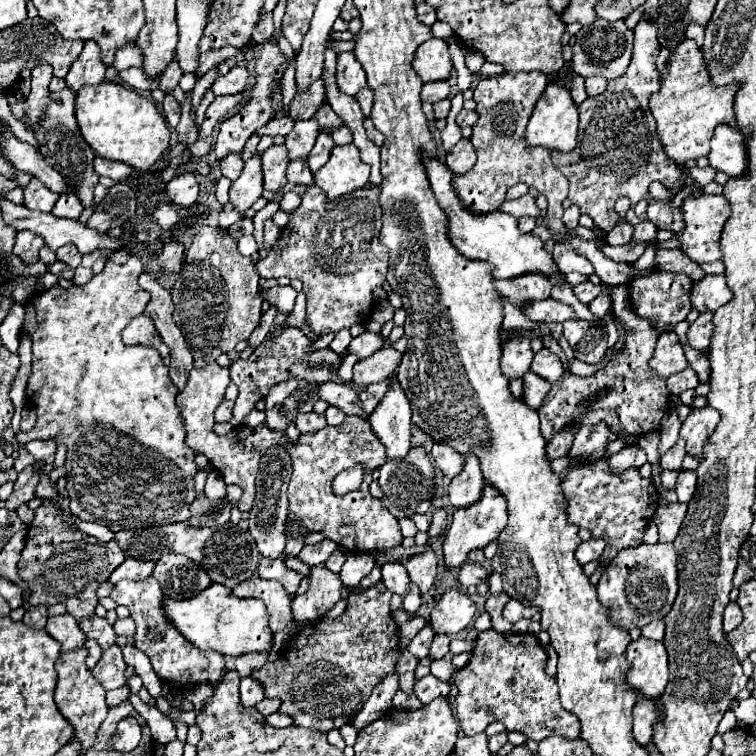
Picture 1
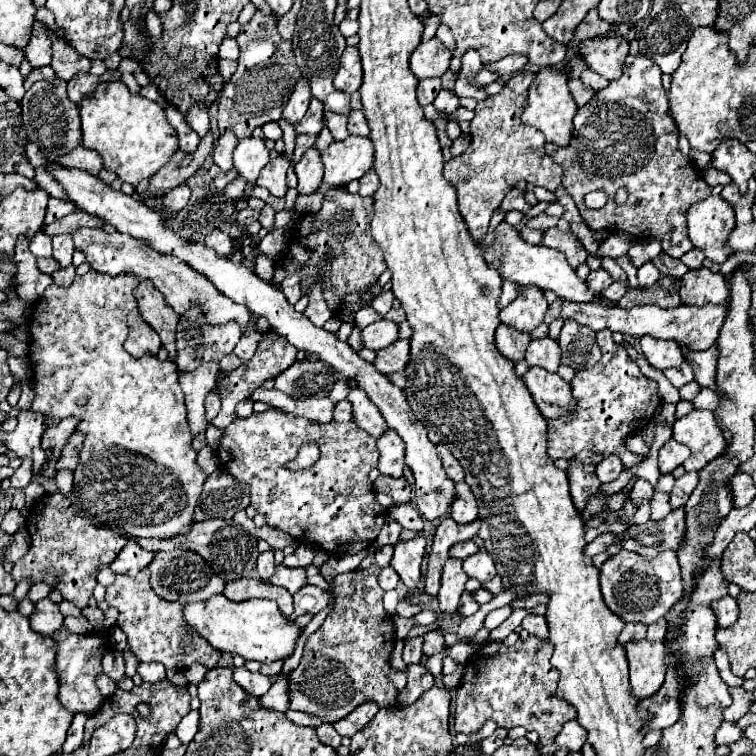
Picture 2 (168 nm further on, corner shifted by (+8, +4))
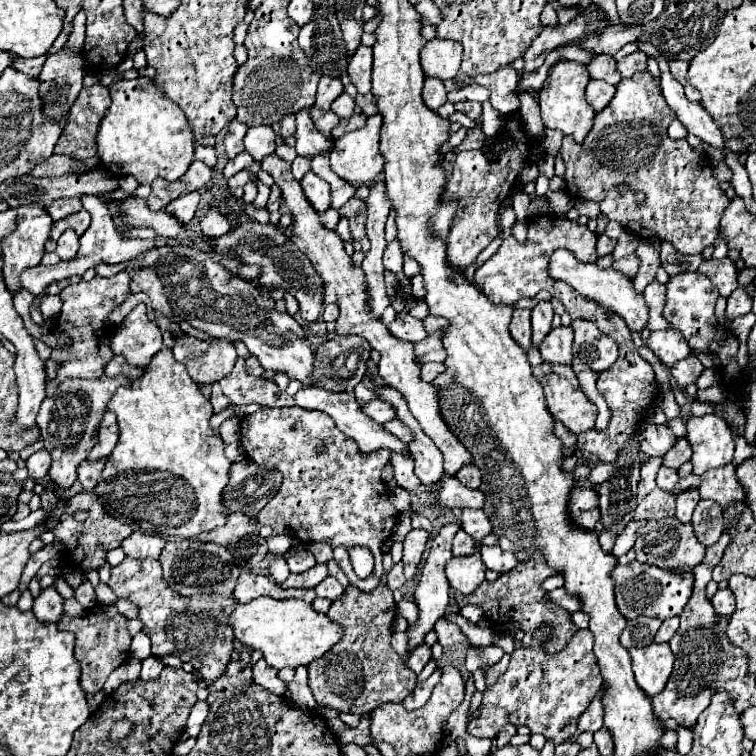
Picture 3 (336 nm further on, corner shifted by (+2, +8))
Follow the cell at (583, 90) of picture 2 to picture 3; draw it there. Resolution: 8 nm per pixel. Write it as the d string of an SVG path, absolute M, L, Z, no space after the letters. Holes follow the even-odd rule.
M592 79L586 87L586 99L594 111L602 111L610 103L610 99L614 97L614 91L616 91L614 85L610 85L606 81L594 81Z

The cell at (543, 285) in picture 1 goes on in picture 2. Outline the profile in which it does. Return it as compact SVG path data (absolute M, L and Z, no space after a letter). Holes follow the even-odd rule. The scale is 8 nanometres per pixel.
M520 287L518 299L500 311L500 319L518 331L532 333L544 321L546 309L548 303L542 291L536 291L536 287Z

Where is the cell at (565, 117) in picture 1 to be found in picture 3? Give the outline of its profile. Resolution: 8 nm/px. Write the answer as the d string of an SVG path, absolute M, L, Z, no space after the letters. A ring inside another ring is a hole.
M558 61L546 79L546 85L538 91L538 101L540 101L540 115L542 123L548 129L558 129L564 135L572 135L576 143L582 143L586 133L592 127L592 119L596 111L588 105L584 97L586 83L590 81L590 75L586 71L586 65L574 63L574 61Z

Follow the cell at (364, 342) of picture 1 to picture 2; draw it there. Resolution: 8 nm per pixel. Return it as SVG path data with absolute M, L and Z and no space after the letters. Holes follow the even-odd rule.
M380 319L372 325L368 325L362 331L362 335L364 335L364 345L368 349L380 351L380 349L392 345L394 341L398 341L398 323L388 321L388 319Z

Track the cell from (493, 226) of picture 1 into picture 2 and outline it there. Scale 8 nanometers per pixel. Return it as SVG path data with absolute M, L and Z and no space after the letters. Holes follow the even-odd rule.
M500 223L498 225L498 237L492 243L492 247L488 251L484 251L484 259L488 263L492 263L494 259L500 257L500 249L506 249L506 257L502 257L502 277L510 279L518 285L534 285L542 291L550 289L554 291L562 301L574 301L574 303L596 303L596 301L604 301L604 297L596 291L592 291L584 279L580 279L576 275L576 271L568 265L566 255L562 251L556 249L548 249L548 247L540 247L540 245L528 245L520 239L520 235L516 231L512 231L510 225Z

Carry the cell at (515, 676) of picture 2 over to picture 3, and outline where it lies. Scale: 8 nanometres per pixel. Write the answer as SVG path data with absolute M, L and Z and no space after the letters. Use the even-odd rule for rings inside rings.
M540 627L534 631L528 647L516 649L510 655L506 673L500 675L494 685L484 689L480 713L468 723L470 735L492 739L506 723L528 725L532 733L542 733L552 739L554 745L560 745L576 735L578 717L586 711L602 687L602 677L592 653L594 637L590 631L578 629L574 639L570 639L570 643L554 655L546 655L546 651L542 651L546 637L550 637L550 627Z

